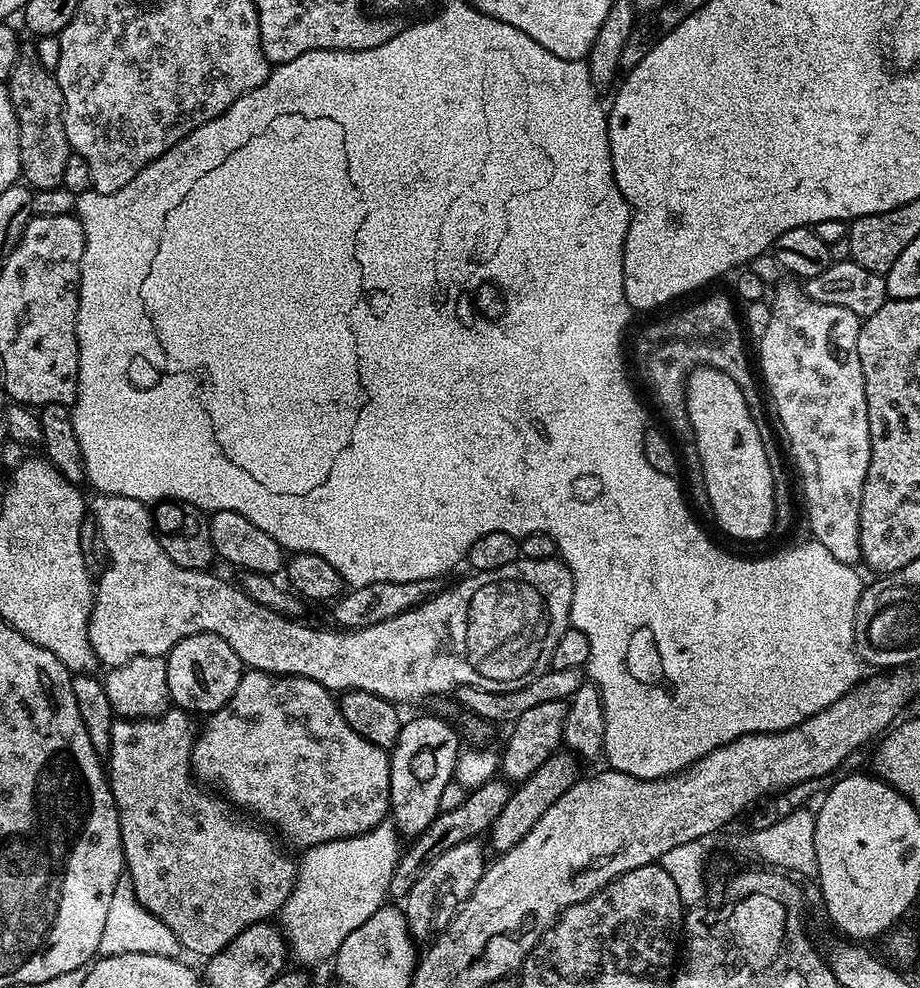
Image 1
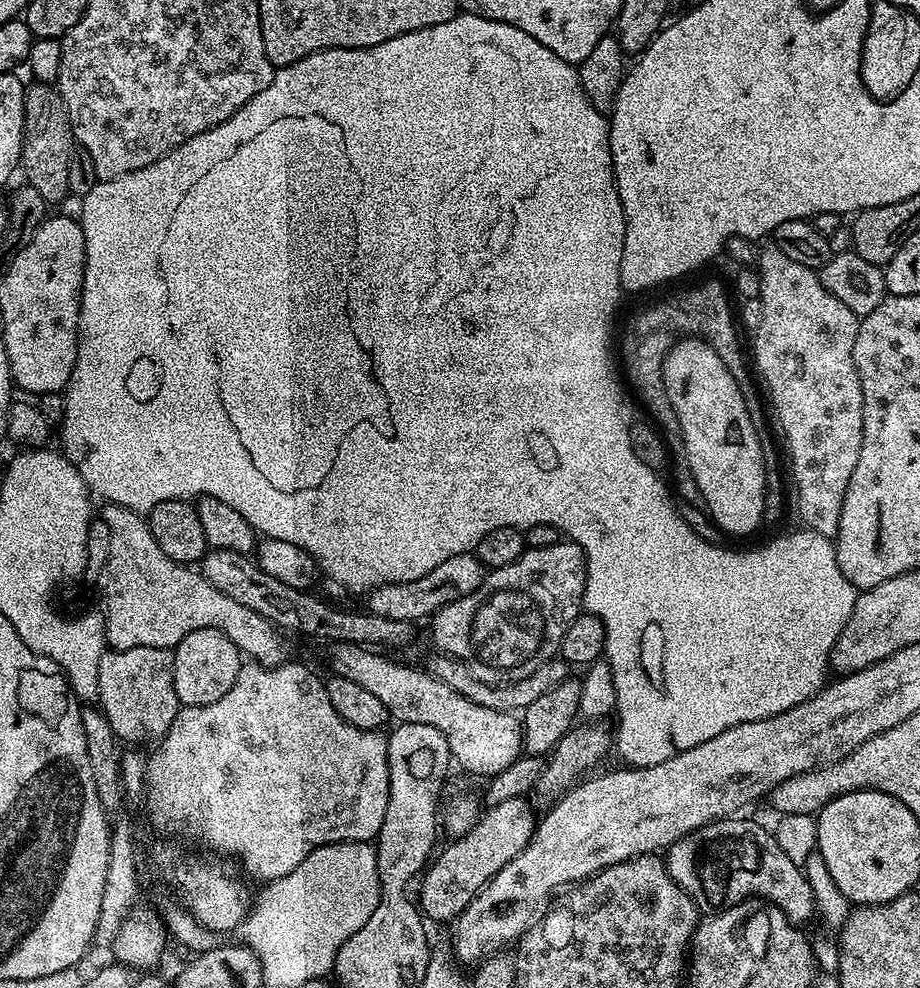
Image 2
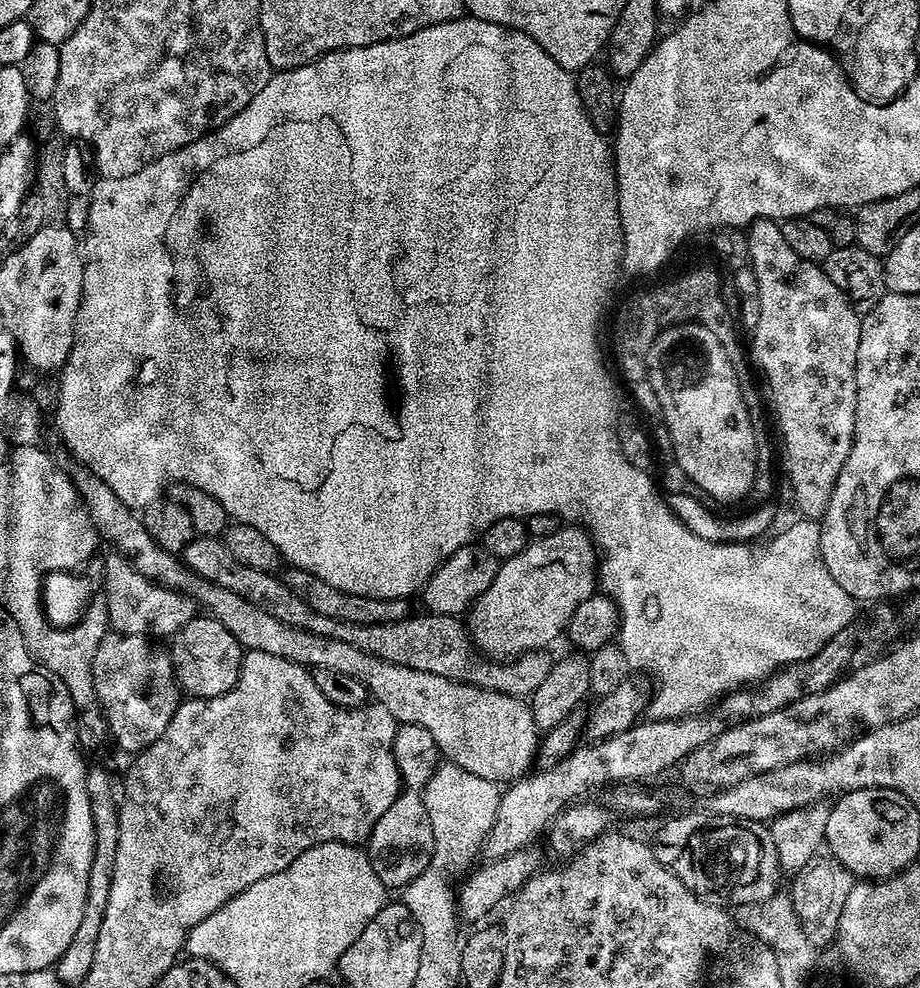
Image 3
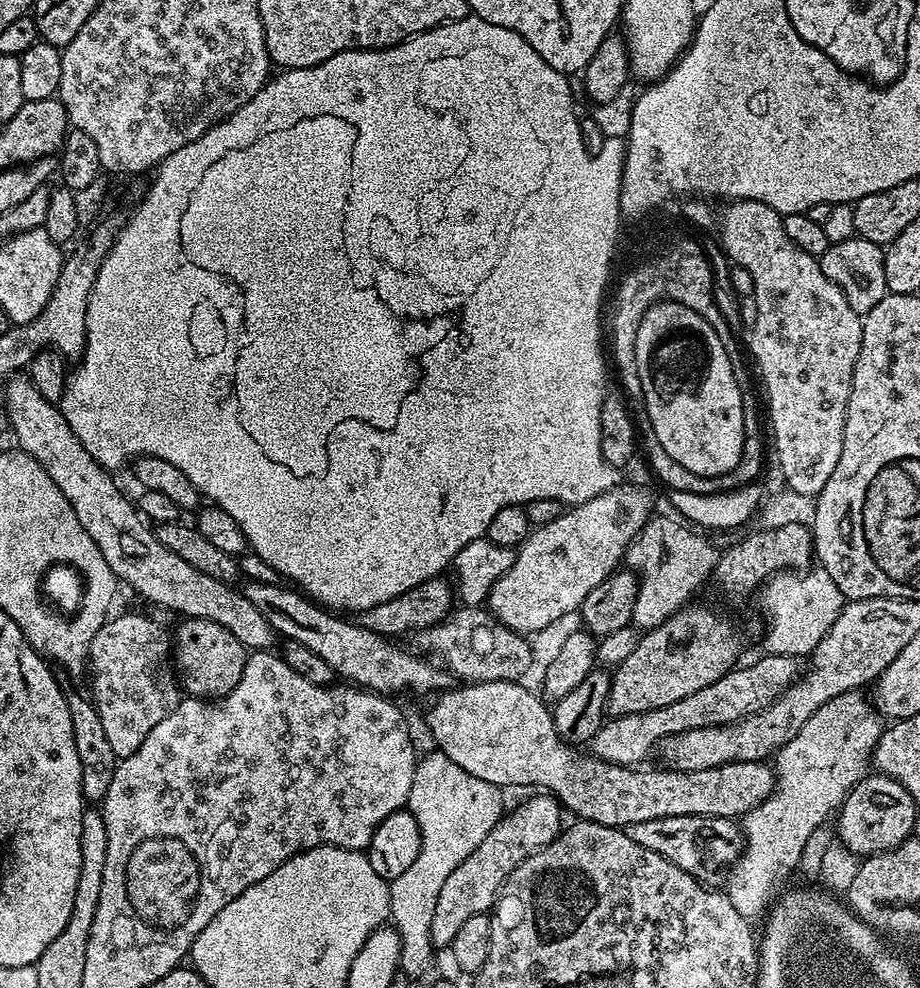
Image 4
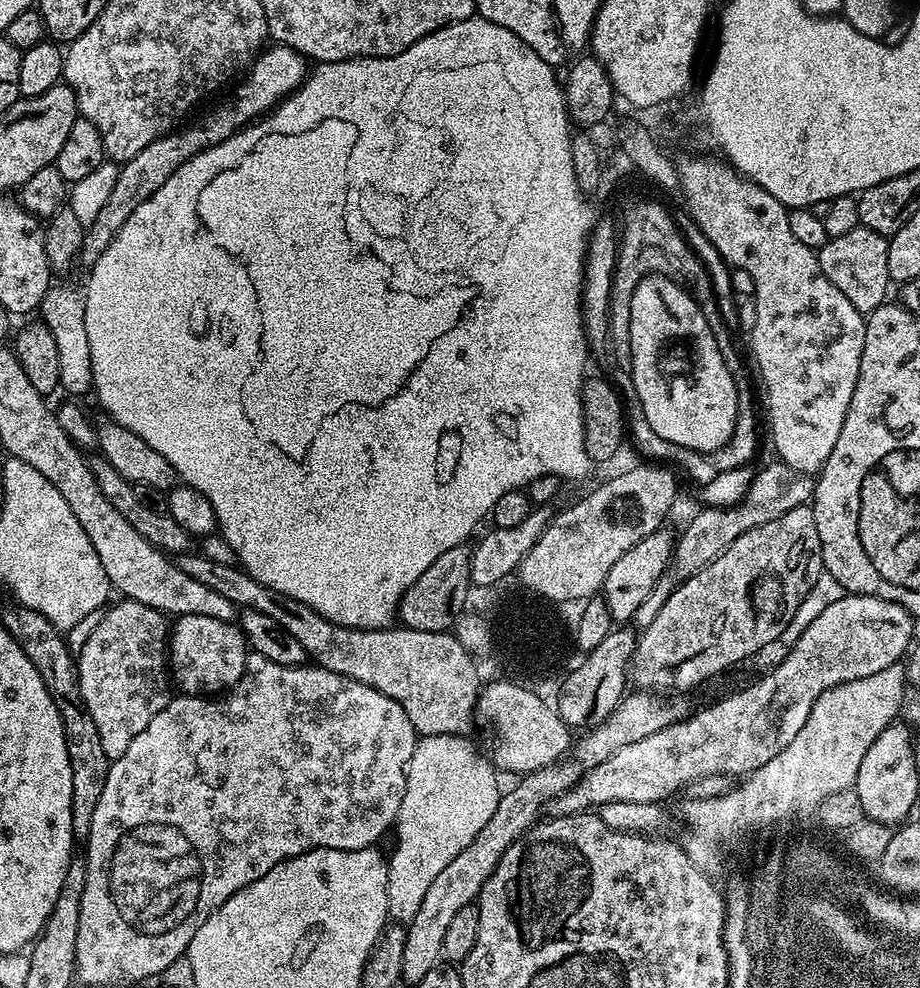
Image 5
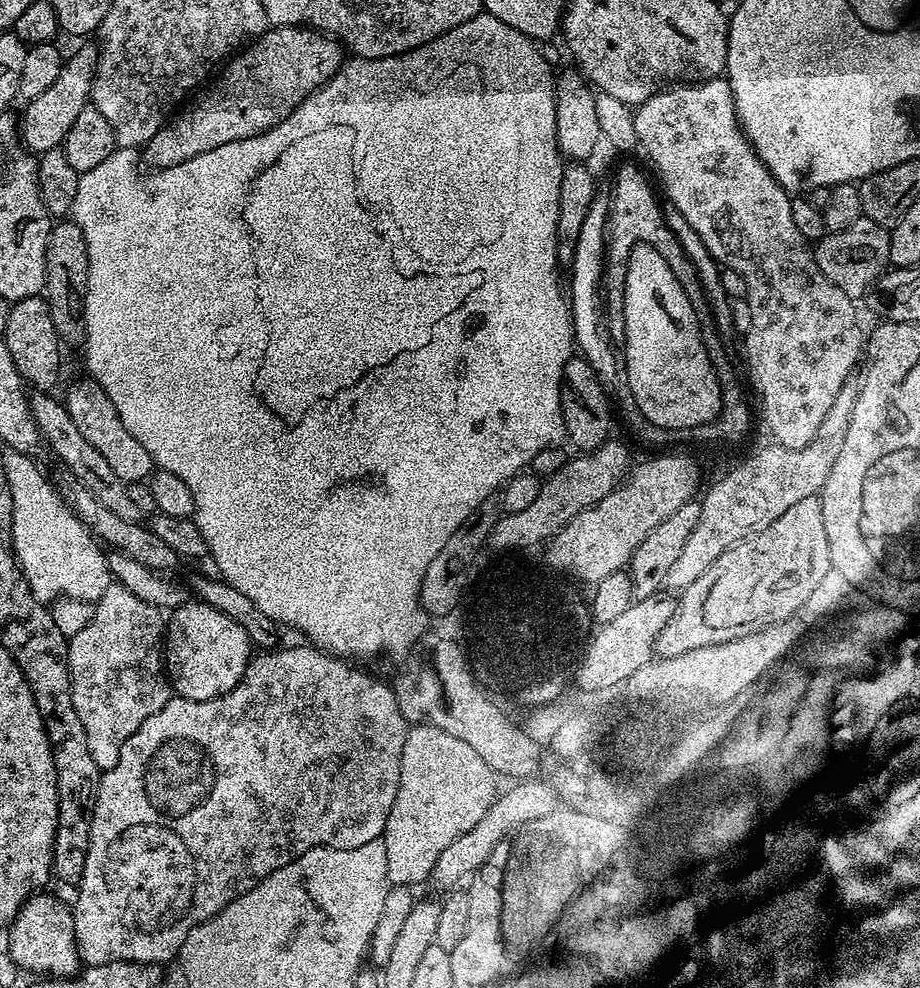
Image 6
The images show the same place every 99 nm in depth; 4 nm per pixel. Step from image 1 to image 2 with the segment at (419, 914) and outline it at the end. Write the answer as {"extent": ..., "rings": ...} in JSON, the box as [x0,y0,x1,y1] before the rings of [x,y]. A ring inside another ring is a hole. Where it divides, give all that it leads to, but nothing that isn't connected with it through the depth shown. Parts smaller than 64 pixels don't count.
{"extent":[418,796,538,921],"rings":[[[518,796],[491,805],[465,836],[455,837],[448,842],[452,844],[446,845],[444,849],[441,847],[435,853],[419,881],[418,907],[429,921],[455,921],[466,910],[466,906],[470,906],[481,888],[485,888],[492,881],[494,874],[498,874],[498,870],[502,870],[506,862],[522,854],[538,823],[538,816],[532,813],[528,802],[525,797]]]}

